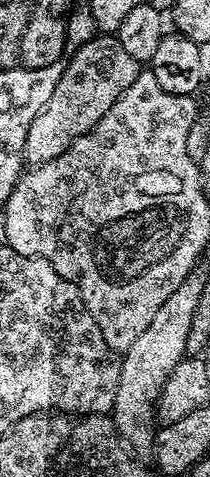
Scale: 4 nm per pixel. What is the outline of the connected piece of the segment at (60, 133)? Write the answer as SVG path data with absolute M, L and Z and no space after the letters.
M93 36L66 64L62 72L62 80L58 80L50 100L34 116L34 124L30 124L30 132L26 132L26 148L24 161L32 166L41 166L54 156L62 156L66 148L74 140L81 138L86 132L110 112L110 108L134 84L140 75L142 66L134 60L134 56L126 53L126 48L114 36Z

